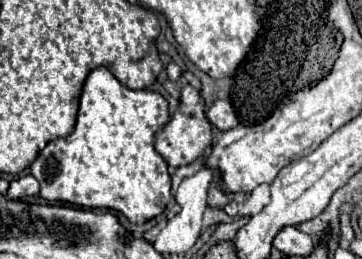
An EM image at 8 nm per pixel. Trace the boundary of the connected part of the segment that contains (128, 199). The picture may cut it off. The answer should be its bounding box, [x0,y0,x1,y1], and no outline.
[29,67,171,225]

